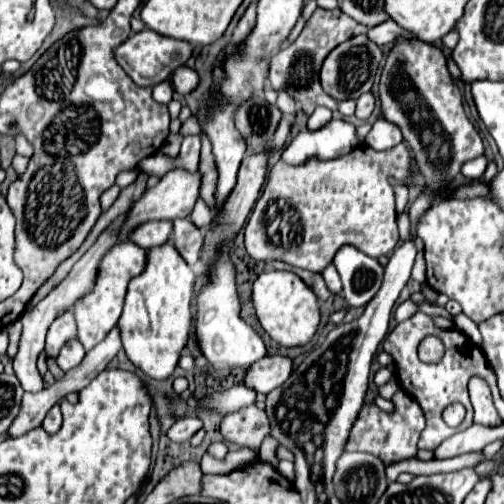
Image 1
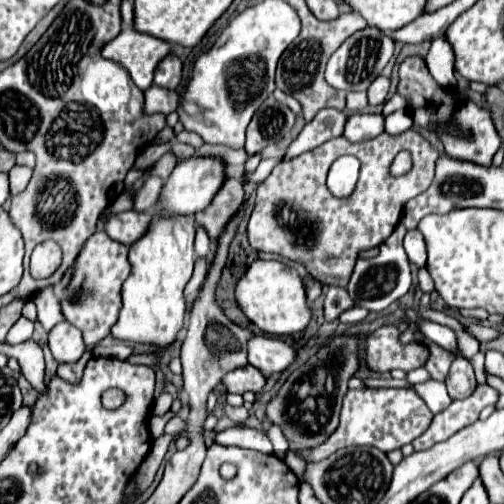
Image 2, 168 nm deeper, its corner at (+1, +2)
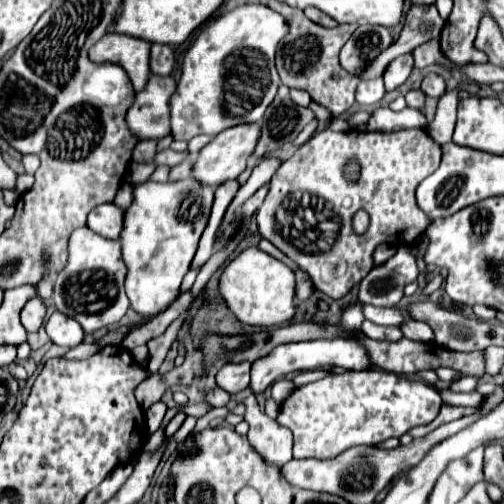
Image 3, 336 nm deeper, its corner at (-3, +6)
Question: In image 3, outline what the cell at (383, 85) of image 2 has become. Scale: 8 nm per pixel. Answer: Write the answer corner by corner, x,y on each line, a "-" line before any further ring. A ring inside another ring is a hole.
404,54
404,56
398,56
396,60
392,60
384,72
384,86
386,86
386,92
392,92
396,90
400,84
404,84
404,80
410,76
410,70
414,66
414,60
412,60
412,54

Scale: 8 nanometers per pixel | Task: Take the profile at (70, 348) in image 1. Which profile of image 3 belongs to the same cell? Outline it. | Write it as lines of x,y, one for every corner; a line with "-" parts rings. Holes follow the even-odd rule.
54,312
46,322
46,332
50,340
64,348
74,348
84,340
84,330
74,318
66,318
60,312

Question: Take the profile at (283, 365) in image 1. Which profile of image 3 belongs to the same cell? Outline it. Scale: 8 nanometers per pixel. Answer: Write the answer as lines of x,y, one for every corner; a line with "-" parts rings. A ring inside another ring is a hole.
238,362
238,364
224,364
220,372
216,374
216,382
222,390
230,394
238,394
248,388
250,382
250,362

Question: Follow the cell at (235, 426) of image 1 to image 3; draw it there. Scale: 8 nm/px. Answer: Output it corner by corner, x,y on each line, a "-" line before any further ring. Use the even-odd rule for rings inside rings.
214,388
214,390
210,390
210,392
206,394
206,400
208,400
212,406
226,406
228,400
230,400
230,394
224,392
224,390
220,390
220,388

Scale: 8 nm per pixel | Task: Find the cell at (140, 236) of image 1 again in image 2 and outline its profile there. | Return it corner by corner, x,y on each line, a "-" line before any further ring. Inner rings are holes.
128,210
128,212
118,212
118,214
108,214
102,220
102,228
112,240
130,246
138,238
144,236
150,220
152,220
152,216
146,212

